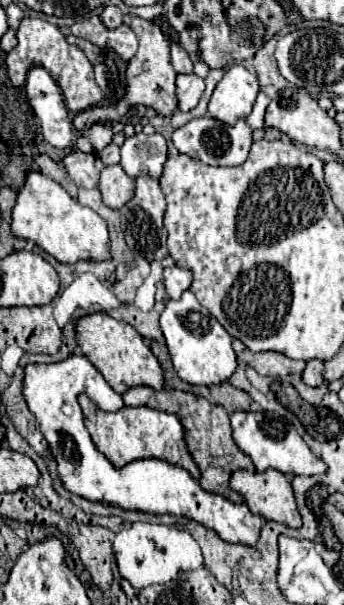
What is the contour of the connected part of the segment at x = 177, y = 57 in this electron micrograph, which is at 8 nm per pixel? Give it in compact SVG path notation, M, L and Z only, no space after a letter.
M177 42L171 45L171 63L176 73L192 73L192 61L188 57L188 53L184 53L184 49L180 49Z

